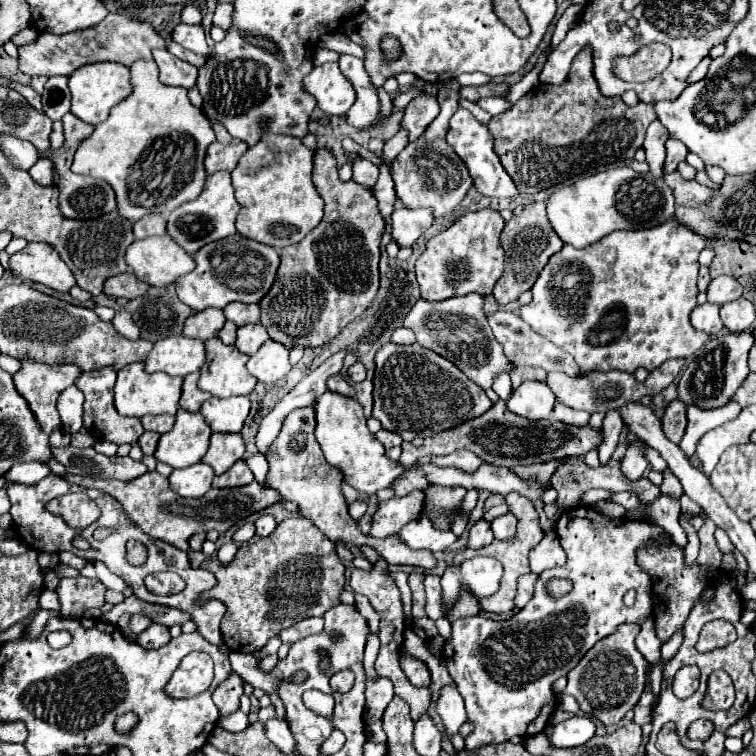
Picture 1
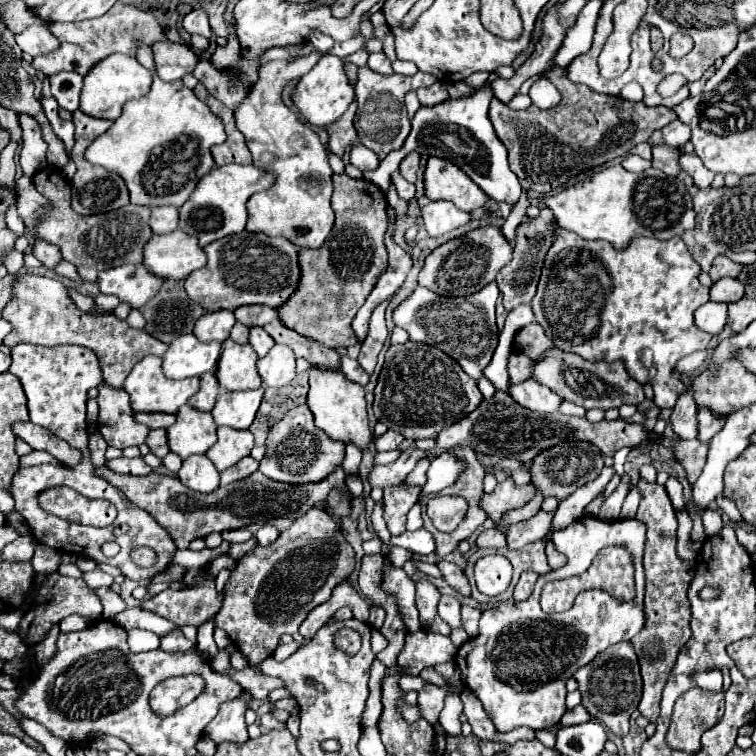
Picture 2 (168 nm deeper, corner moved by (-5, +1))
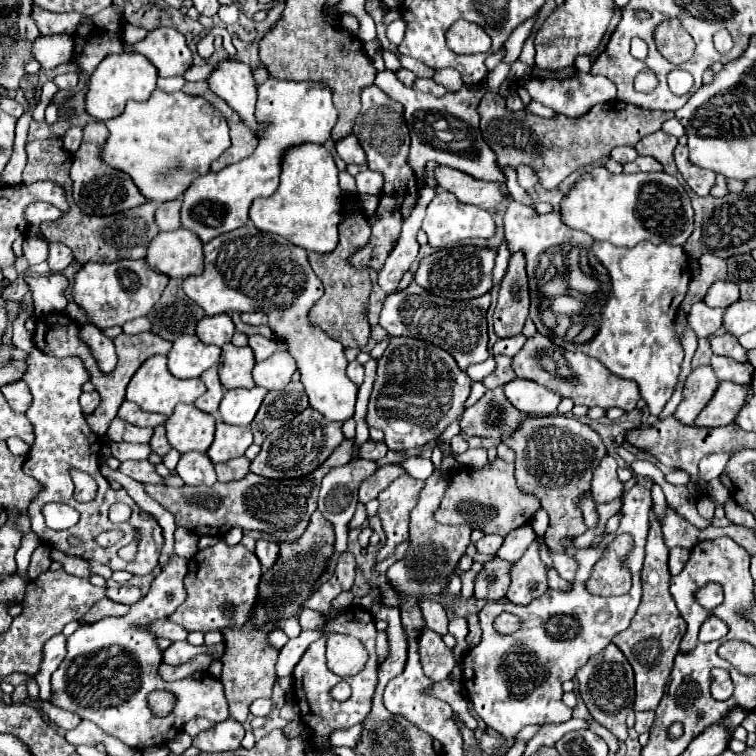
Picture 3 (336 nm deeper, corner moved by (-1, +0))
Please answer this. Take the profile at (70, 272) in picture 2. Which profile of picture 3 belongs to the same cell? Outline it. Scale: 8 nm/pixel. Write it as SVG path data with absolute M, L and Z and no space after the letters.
M49 243L49 267L53 273L63 273L73 263L73 251L63 243Z

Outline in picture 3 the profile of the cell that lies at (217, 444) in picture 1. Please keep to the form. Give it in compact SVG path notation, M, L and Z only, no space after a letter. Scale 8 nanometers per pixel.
M219 421L215 431L215 441L209 447L207 455L213 463L223 463L241 457L251 443L253 443L253 435L249 427L239 427L239 425L229 425Z

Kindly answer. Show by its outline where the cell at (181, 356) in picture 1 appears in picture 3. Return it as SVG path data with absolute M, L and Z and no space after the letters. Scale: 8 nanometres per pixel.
M183 335L173 343L169 357L169 371L177 379L201 377L203 371L219 363L221 349L205 345L197 335Z

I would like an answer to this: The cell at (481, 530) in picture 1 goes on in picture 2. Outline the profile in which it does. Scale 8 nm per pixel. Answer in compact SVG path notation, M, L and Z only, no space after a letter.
M497 528L491 530L483 530L477 540L475 540L477 548L505 548L505 534Z

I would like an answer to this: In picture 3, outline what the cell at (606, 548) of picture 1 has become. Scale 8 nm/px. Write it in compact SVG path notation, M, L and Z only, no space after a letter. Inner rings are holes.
M635 485L633 489L625 491L623 497L621 497L621 521L619 521L619 527L615 533L607 535L605 541L597 547L597 549L581 549L577 551L573 547L573 541L571 539L565 539L563 541L563 547L567 549L567 555L575 557L579 561L579 569L577 569L577 577L573 581L573 589L569 593L563 593L563 591L553 591L549 589L547 595L531 601L529 605L521 607L521 605L513 605L513 603L489 603L485 605L481 611L479 611L479 619L481 619L481 629L483 629L483 639L477 647L473 647L465 657L463 657L463 663L465 663L465 671L463 671L463 685L467 689L467 697L469 701L473 703L473 709L477 711L477 715L487 723L491 725L497 733L501 733L503 737L507 739L515 739L517 733L527 727L527 725L547 725L547 723L565 723L571 719L571 713L573 709L569 709L563 701L561 701L561 695L563 695L563 689L561 689L561 683L567 681L567 679L573 679L575 677L575 671L579 667L583 667L587 663L587 659L591 655L597 655L599 651L603 651L613 635L621 633L623 629L629 627L637 607L639 607L639 601L641 601L641 577L639 577L639 571L643 567L643 557L645 557L645 539L647 539L647 533L649 533L649 511L651 511L651 491L641 487L641 485ZM621 533L631 533L635 543L633 543L633 551L629 553L629 557L625 561L629 561L629 571L631 571L631 577L633 577L633 585L631 585L631 591L627 595L621 595L621 597L615 597L615 601L593 601L593 595L587 591L585 583L587 583L587 577L591 573L591 567L593 563L597 563L601 559L601 553L605 551L605 547L615 539L615 535L621 535ZM501 611L509 611L517 617L523 619L523 627L513 633L513 635L499 635L495 629L493 629L493 621L495 617L501 613Z

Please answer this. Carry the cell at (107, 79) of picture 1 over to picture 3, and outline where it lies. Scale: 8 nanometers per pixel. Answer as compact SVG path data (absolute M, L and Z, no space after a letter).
M119 53L103 59L103 63L93 71L87 91L87 113L99 121L107 121L119 117L129 99L147 101L151 93L157 89L157 69L151 61L141 53Z

